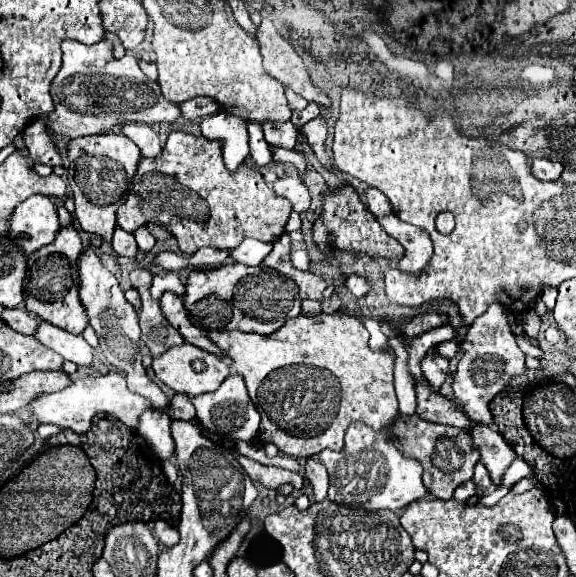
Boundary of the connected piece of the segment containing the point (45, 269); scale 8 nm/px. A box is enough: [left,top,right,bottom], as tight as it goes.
[25,225,87,333]

